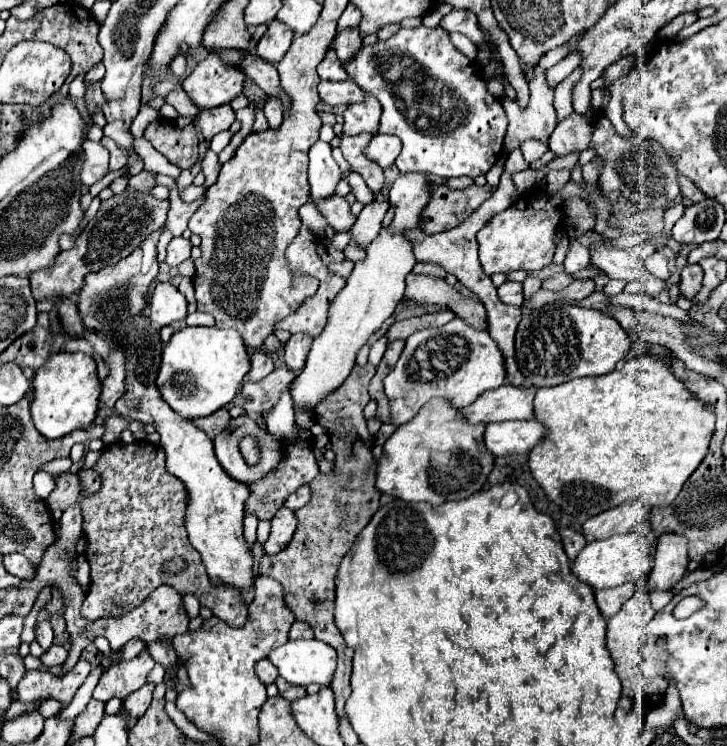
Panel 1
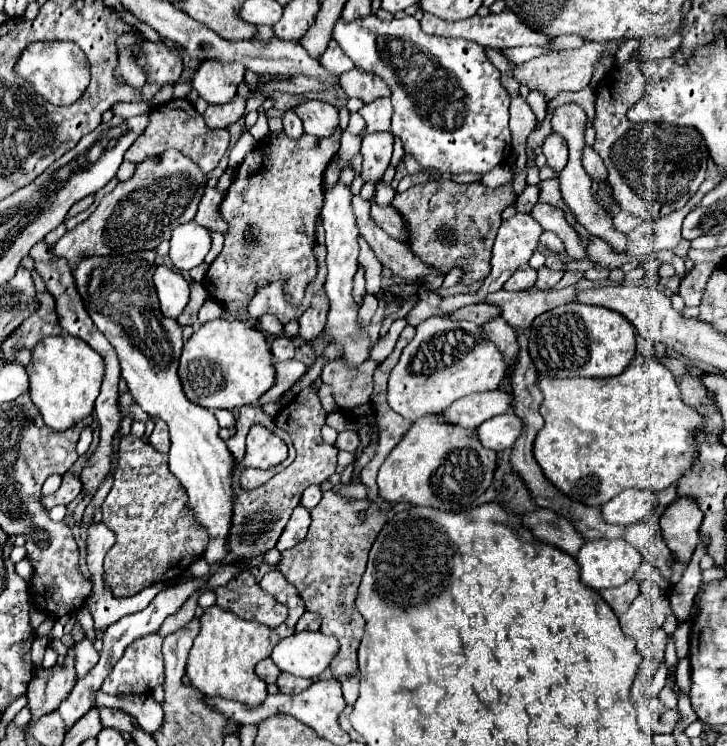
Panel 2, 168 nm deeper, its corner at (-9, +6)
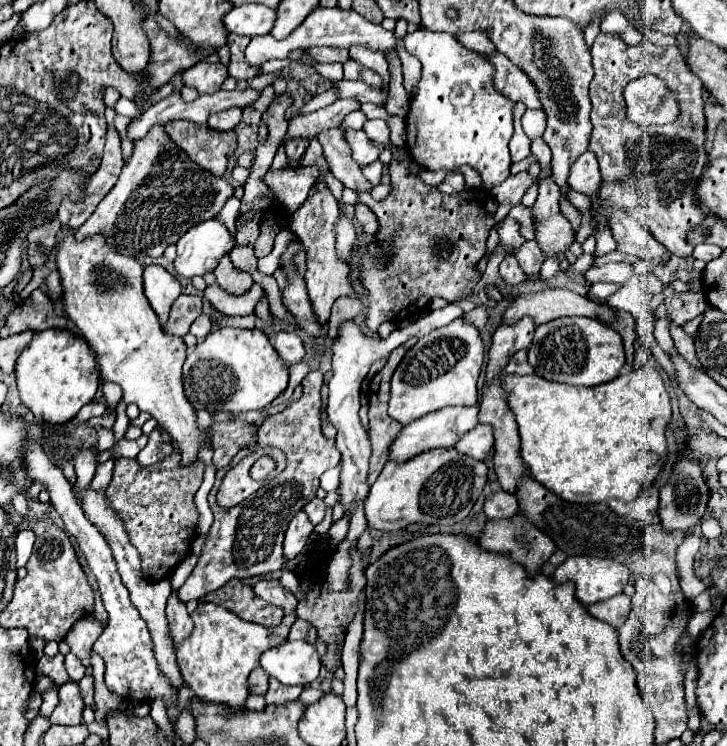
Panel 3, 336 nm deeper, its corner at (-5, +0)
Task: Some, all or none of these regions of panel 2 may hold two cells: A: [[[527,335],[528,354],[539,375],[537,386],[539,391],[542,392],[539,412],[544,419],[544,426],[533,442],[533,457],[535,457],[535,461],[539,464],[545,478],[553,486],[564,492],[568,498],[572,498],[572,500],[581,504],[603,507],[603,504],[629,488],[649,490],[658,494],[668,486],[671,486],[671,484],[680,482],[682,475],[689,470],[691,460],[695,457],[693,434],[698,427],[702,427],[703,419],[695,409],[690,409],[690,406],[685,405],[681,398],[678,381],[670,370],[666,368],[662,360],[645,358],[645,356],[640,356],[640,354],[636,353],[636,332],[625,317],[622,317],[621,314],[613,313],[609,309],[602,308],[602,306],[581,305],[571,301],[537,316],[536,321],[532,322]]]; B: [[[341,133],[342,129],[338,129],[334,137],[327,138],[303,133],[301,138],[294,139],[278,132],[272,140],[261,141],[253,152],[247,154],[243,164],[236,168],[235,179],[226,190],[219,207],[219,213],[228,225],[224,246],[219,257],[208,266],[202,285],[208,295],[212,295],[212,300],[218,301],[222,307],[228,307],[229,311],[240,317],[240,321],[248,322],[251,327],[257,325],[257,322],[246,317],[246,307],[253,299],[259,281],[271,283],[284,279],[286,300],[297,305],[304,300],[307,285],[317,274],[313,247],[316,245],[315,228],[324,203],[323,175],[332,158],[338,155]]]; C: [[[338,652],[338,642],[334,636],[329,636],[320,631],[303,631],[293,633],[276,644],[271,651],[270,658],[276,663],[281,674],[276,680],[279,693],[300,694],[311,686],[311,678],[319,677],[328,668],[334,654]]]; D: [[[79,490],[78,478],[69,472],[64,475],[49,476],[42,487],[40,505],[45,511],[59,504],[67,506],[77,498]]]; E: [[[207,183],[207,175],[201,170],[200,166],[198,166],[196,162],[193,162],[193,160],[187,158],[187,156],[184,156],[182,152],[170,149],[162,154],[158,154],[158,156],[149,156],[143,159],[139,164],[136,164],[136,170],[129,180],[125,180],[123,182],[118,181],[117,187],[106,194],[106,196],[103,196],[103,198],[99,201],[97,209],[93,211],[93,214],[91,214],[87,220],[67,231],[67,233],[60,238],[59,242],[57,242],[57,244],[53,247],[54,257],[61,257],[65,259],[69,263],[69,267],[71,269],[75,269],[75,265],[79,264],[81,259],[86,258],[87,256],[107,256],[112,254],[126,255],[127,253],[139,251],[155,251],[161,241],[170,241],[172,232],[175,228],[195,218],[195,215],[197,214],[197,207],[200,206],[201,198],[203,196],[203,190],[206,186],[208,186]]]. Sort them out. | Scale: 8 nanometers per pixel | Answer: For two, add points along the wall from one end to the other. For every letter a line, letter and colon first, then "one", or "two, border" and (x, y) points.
A: two, border (636, 353), (625, 369), (610, 377), (572, 376), (561, 378), (539, 376)
B: one
C: two, border (282, 672), (285, 671), (309, 679)
D: two, border (62, 475), (60, 485), (56, 490), (50, 494), (42, 495)
E: one

